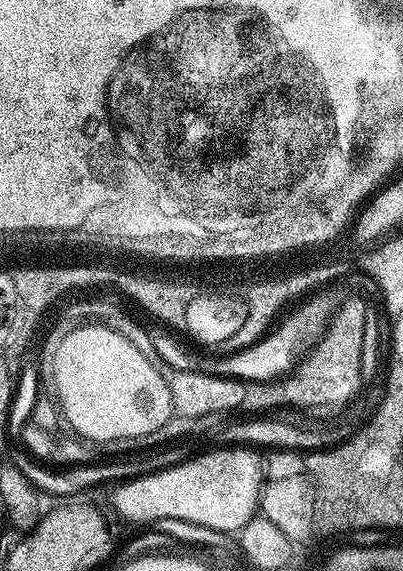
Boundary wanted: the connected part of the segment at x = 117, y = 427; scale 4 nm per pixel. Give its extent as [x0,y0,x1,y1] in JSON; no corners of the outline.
[56,329,173,442]

